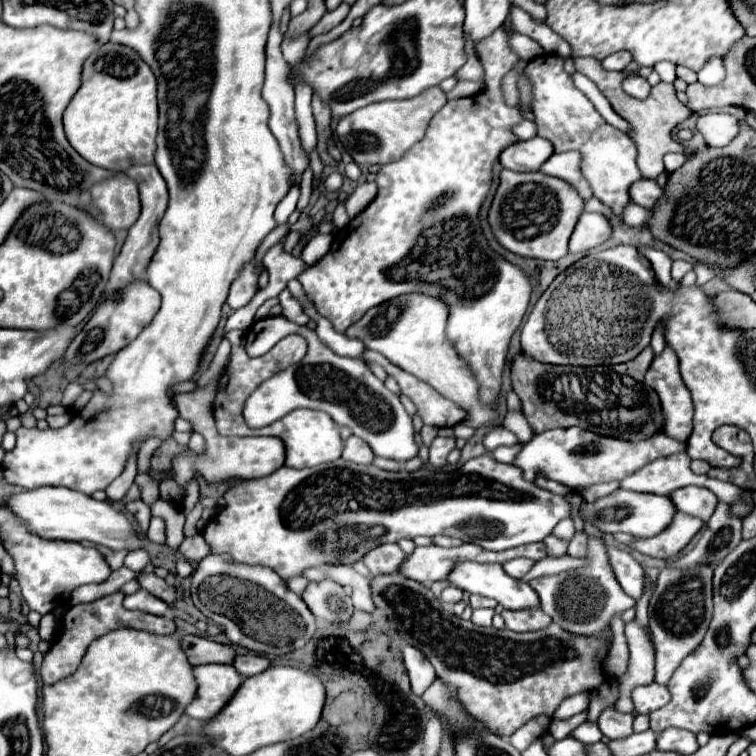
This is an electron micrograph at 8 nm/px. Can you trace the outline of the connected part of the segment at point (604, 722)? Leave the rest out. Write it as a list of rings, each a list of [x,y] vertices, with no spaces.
[[[609,707],[599,717],[599,729],[609,739],[625,739],[633,733],[633,715],[617,713],[613,707]]]

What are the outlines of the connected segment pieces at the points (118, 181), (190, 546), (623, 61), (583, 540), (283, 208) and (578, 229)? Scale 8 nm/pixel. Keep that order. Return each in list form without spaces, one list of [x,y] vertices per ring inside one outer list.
[[[117,173],[117,177],[95,185],[91,189],[91,197],[101,223],[113,231],[129,229],[139,217],[141,205],[137,183],[125,173]]]
[[[195,535],[195,537],[185,537],[185,541],[181,543],[179,547],[179,553],[187,559],[187,561],[201,561],[203,557],[207,557],[211,551],[209,547],[205,545],[203,537],[201,535]]]
[[[629,51],[613,53],[613,55],[609,55],[609,57],[605,57],[605,59],[601,61],[601,65],[603,65],[607,71],[623,71],[629,63],[631,63],[631,53],[629,53]]]
[[[576,532],[567,549],[571,557],[584,558],[587,554],[588,535],[583,532]]]
[[[291,187],[291,191],[283,197],[283,201],[277,205],[277,211],[275,211],[275,221],[277,225],[283,225],[287,221],[287,217],[295,211],[295,203],[299,199],[299,187]]]
[[[583,211],[569,239],[569,253],[579,253],[599,247],[609,239],[609,235],[611,235],[611,225],[603,215]]]

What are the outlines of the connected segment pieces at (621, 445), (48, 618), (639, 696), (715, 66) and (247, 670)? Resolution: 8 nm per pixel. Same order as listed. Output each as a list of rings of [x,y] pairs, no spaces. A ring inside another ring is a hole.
[[[569,427],[569,429],[553,429],[541,435],[535,435],[519,451],[513,465],[523,471],[525,481],[535,481],[539,475],[543,475],[545,479],[553,479],[561,485],[567,485],[571,491],[583,491],[597,483],[621,481],[623,477],[631,475],[639,467],[659,457],[667,457],[681,451],[685,451],[685,445],[667,437],[665,431],[649,439],[643,439],[639,443],[627,443],[611,437],[601,437],[591,431],[583,431],[579,427]]]
[[[52,613],[44,615],[39,624],[39,635],[42,640],[50,641],[56,633],[56,618]]]
[[[655,681],[651,685],[639,685],[631,691],[631,699],[635,701],[635,711],[649,713],[661,709],[667,703],[667,687]]]
[[[717,57],[709,59],[705,63],[705,67],[701,69],[701,73],[699,73],[699,81],[703,85],[717,85],[723,77],[725,77],[725,71],[723,71],[723,65],[721,65],[721,61]]]
[[[239,655],[235,657],[233,667],[237,669],[237,673],[241,673],[241,677],[251,677],[265,671],[269,667],[269,659],[259,655]]]

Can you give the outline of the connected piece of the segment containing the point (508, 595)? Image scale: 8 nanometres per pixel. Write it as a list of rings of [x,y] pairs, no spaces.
[[[465,561],[457,565],[457,569],[453,569],[449,581],[463,591],[495,599],[509,611],[541,607],[535,589],[525,581],[509,577],[501,565],[481,565]]]

